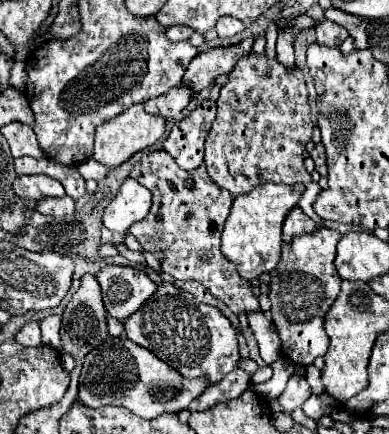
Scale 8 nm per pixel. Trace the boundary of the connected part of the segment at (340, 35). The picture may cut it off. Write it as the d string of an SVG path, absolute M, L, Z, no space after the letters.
M316 21L316 35L320 39L320 45L338 47L348 37L348 31L344 31L344 27L340 25L334 25L332 21Z

